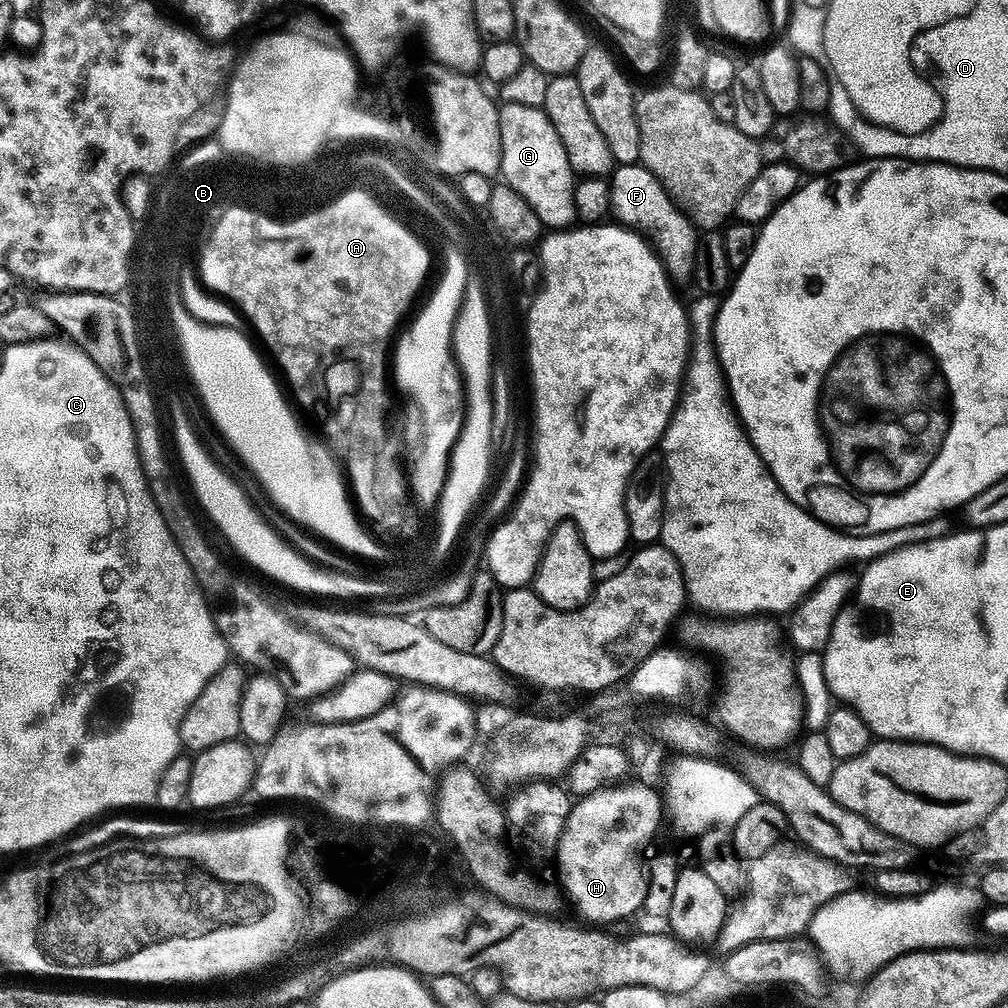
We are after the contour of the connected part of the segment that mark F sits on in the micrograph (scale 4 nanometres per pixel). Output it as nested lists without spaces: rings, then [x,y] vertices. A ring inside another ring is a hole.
[[[622,164],[613,167],[610,173],[612,185],[611,215],[625,228],[631,228],[643,234],[658,251],[664,267],[677,281],[684,280],[696,271],[696,245],[698,229],[688,215],[670,198],[670,194],[650,174],[643,164]]]

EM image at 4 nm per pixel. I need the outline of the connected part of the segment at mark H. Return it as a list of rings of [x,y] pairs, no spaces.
[[[629,782],[599,788],[589,796],[581,796],[575,801],[570,814],[564,823],[560,837],[556,839],[556,868],[560,871],[559,887],[566,900],[584,921],[592,926],[608,926],[615,920],[624,920],[627,916],[638,913],[644,907],[647,894],[648,869],[646,860],[640,857],[640,851],[652,840],[652,835],[660,828],[660,808],[662,812],[662,796],[655,792],[656,788],[644,783]]]

